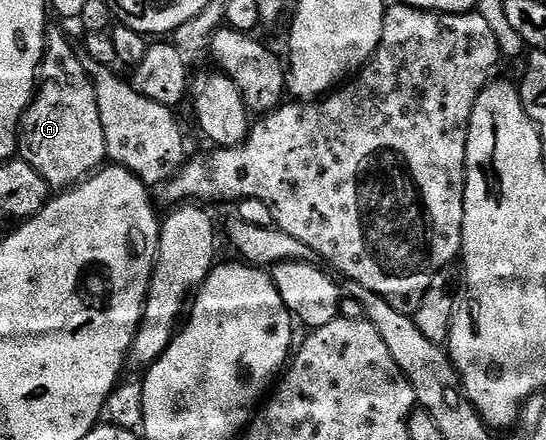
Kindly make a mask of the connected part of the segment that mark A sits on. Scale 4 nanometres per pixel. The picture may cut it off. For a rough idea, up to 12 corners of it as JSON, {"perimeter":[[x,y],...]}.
{"perimeter":[[48,30],[19,151],[52,189],[108,162],[89,67]]}

